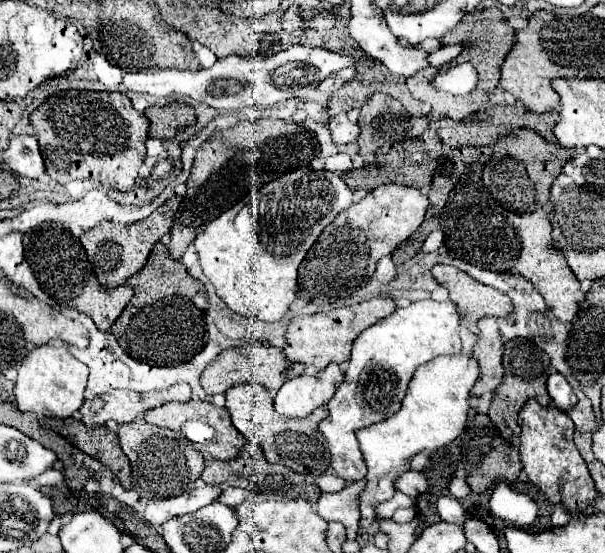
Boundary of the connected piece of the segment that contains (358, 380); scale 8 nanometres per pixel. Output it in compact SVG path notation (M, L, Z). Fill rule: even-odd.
M421 300L407 308L397 308L397 312L383 318L379 324L367 328L353 344L345 382L327 404L329 416L319 424L331 450L331 466L343 480L357 482L367 476L367 466L355 432L393 416L401 408L407 384L419 364L427 364L427 360L433 360L435 356L461 352L459 318L461 316L451 300Z

